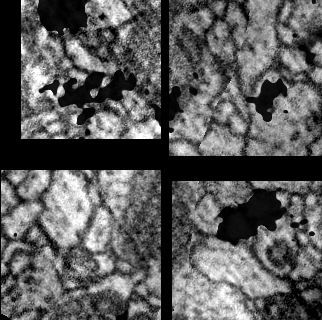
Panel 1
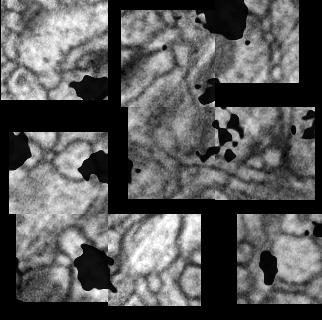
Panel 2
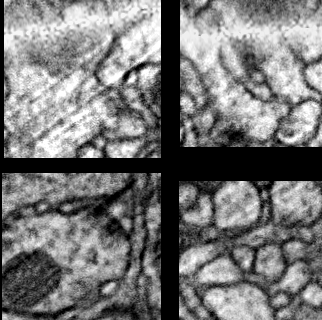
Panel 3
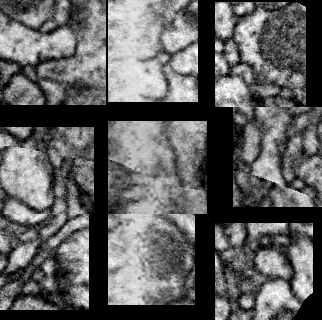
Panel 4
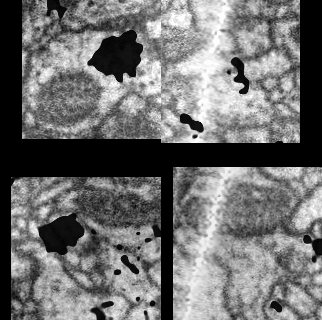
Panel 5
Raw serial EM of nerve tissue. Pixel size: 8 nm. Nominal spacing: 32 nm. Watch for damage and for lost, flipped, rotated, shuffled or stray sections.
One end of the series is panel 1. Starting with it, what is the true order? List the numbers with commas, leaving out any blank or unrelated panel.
1, 5, 2, 3, 4

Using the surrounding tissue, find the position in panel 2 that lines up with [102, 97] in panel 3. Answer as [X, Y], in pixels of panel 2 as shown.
[51, 226]

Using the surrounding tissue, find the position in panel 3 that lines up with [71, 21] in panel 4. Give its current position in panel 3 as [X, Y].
[117, 96]

